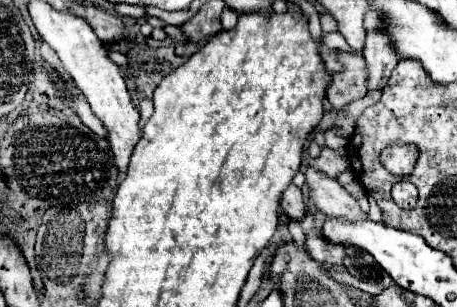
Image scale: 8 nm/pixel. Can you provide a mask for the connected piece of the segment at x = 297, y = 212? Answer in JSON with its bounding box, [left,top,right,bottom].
[281,183,305,219]

